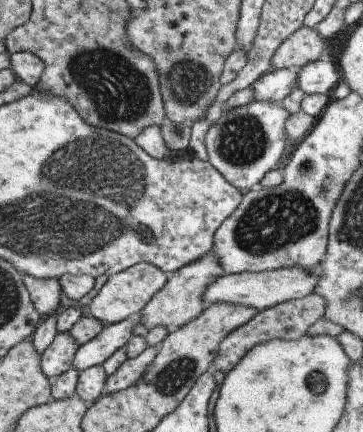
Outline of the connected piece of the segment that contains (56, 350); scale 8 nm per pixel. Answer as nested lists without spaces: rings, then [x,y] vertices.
[[[67,330],[56,332],[51,343],[40,353],[41,371],[49,380],[55,379],[72,367],[72,361],[79,345],[72,340]]]

